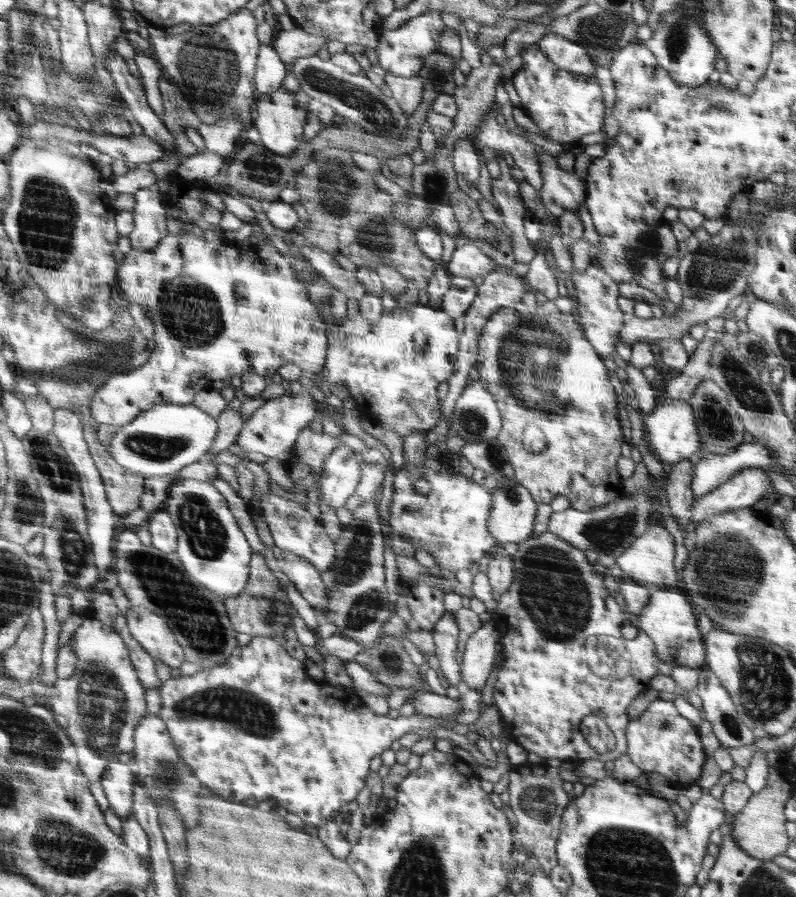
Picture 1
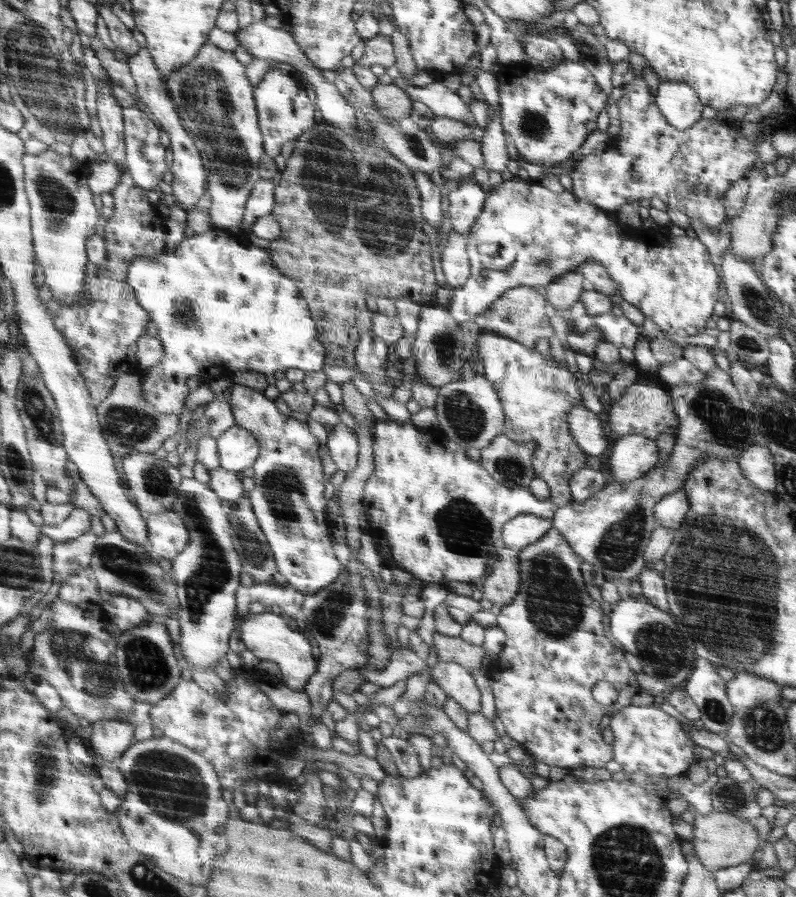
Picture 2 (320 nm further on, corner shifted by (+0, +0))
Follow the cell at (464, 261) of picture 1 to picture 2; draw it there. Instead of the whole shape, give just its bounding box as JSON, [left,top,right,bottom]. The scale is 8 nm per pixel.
[441,231,470,289]

